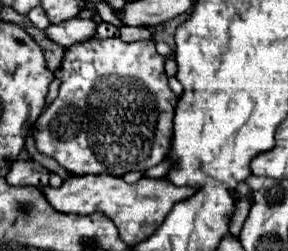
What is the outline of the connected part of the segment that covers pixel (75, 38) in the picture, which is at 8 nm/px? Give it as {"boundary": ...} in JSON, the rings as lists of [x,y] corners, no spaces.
{"boundary":[[[75,18],[75,20],[65,20],[63,24],[57,24],[57,26],[47,26],[43,32],[51,42],[55,42],[63,48],[69,48],[75,42],[89,40],[95,32],[95,22]]]}

